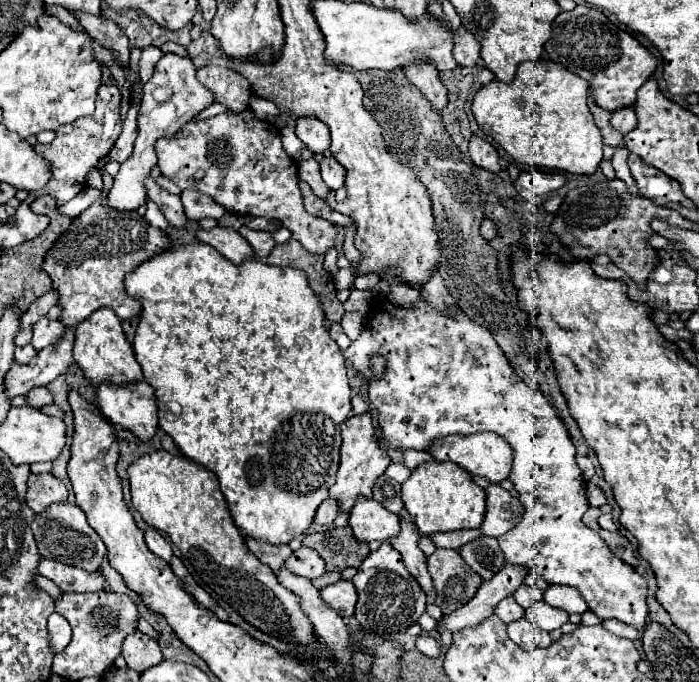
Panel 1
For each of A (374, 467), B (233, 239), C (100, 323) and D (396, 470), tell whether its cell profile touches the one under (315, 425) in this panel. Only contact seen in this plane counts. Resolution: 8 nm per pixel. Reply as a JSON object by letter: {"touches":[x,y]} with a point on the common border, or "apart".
{"A":{"touches":[339,456]},"B":{"touches":[224,255]},"C":{"touches":[137,360]},"D":"apart"}

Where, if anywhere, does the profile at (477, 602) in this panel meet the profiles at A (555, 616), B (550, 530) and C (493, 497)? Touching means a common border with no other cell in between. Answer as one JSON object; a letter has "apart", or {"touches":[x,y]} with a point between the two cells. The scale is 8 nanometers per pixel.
{"A":"apart","B":{"touches":[517,565]},"C":"apart"}

